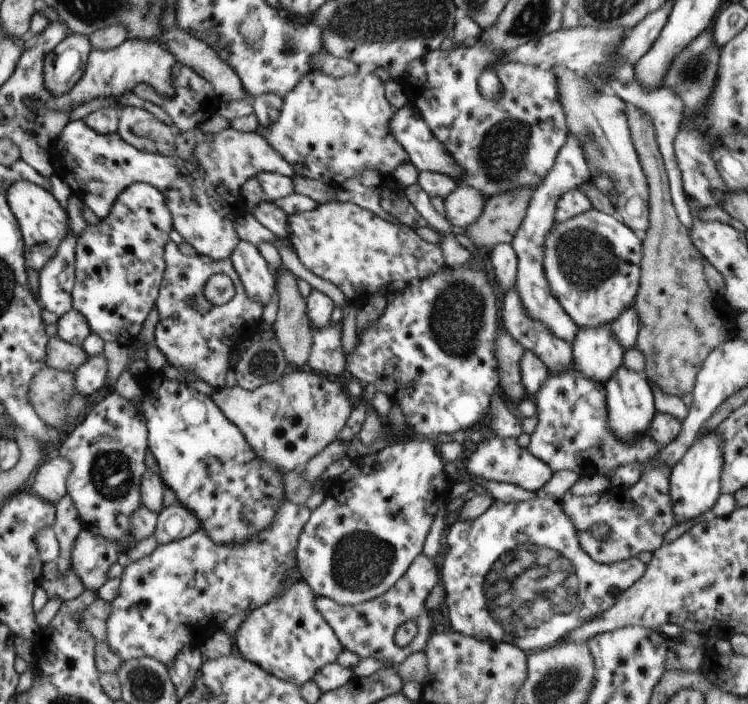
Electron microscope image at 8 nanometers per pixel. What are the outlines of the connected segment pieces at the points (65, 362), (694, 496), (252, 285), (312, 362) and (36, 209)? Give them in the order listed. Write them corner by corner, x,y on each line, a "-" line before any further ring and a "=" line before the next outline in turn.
60,337
51,338
48,344
47,366
75,373
86,360
88,354
80,346
66,342
=
714,432
702,434
690,450
682,456
682,460
671,470
669,478
669,495
672,501
672,514
676,525
687,523
702,517
708,510
713,510
721,492
721,476
724,464
722,440
=
240,240
229,258
237,276
242,280
246,296
266,307
274,296
275,280
257,245
=
331,324
328,328
314,330
312,335
312,350
307,362
307,368
314,372
342,375
346,370
346,355
341,341
341,326
=
29,180
8,185
8,204
18,218
23,229
24,244
27,245
24,260
30,270
39,272
55,255
60,244
68,235
68,218
66,209
59,203
54,193

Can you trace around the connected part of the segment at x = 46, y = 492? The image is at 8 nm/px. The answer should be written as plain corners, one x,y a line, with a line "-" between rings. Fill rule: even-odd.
56,456
39,466
34,480
30,481
29,489
50,504
58,504
68,495
68,474
72,470
72,462

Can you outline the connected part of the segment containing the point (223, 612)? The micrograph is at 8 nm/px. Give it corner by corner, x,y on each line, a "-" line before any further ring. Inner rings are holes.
285,498
280,502
274,522
256,536
248,538
244,544
216,544
204,530
198,529
182,540
158,545
152,554
136,562
124,562
119,594
111,602
112,608
106,622
106,642
110,650
120,656
121,662
148,656
169,665
176,660
182,648
197,646
203,636
220,630
230,616
256,610
278,597
284,590
288,572
297,566
296,545
310,515
311,511
306,505
294,504

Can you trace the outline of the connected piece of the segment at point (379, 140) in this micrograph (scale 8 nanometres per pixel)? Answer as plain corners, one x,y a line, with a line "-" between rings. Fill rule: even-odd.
310,72
284,96
276,122
262,128
259,134
294,168
298,176
320,180
334,189
339,189
348,178
358,176
362,170
378,170
382,179
394,179
394,170
400,164
408,164
409,156
396,136
390,134
390,118
396,109
384,96
384,84
374,73
336,78
323,72

